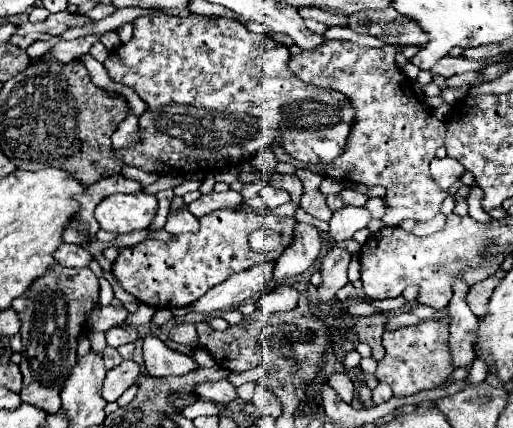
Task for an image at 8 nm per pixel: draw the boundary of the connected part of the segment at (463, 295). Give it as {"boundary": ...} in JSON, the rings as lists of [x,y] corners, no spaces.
{"boundary":[[[455,278],[453,280],[453,298],[447,306],[451,324],[449,324],[449,346],[453,354],[455,368],[467,366],[475,360],[475,338],[477,338],[477,326],[479,318],[471,312],[467,304],[469,284],[465,280]]]}

